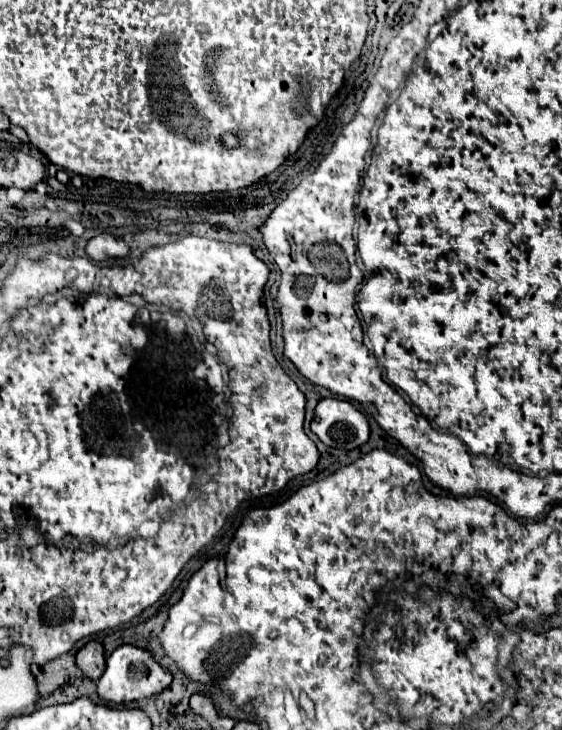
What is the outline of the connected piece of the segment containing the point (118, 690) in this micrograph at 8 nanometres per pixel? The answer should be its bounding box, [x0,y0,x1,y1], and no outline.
[97,645,173,705]

